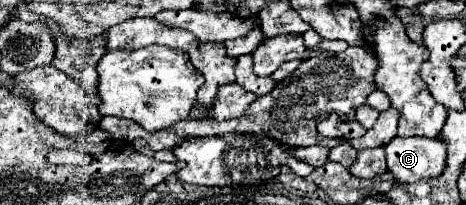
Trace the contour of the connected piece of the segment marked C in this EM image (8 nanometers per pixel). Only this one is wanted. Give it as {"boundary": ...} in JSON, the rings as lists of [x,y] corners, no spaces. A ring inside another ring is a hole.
{"boundary":[[[394,137],[384,145],[388,171],[400,183],[416,183],[442,175],[446,167],[446,143],[428,137]]]}

